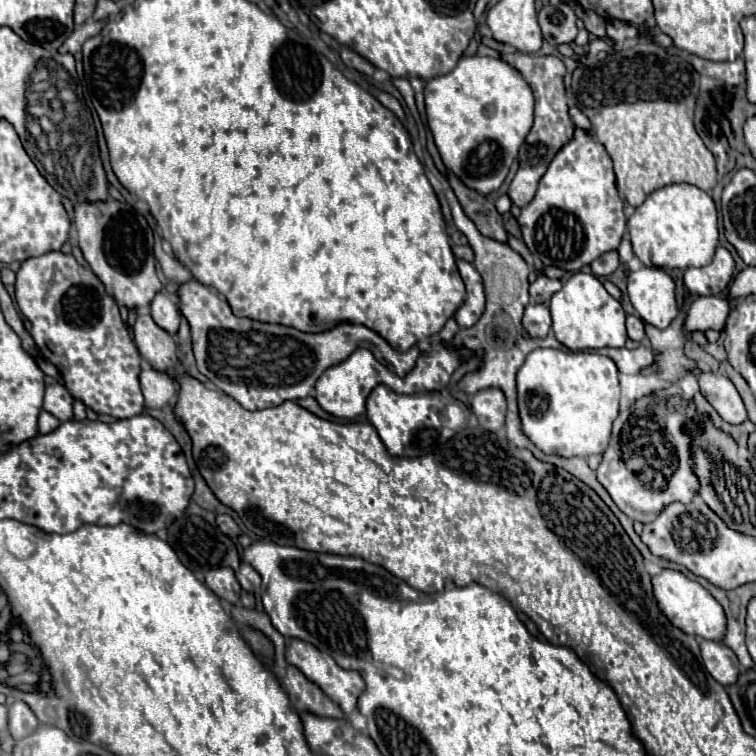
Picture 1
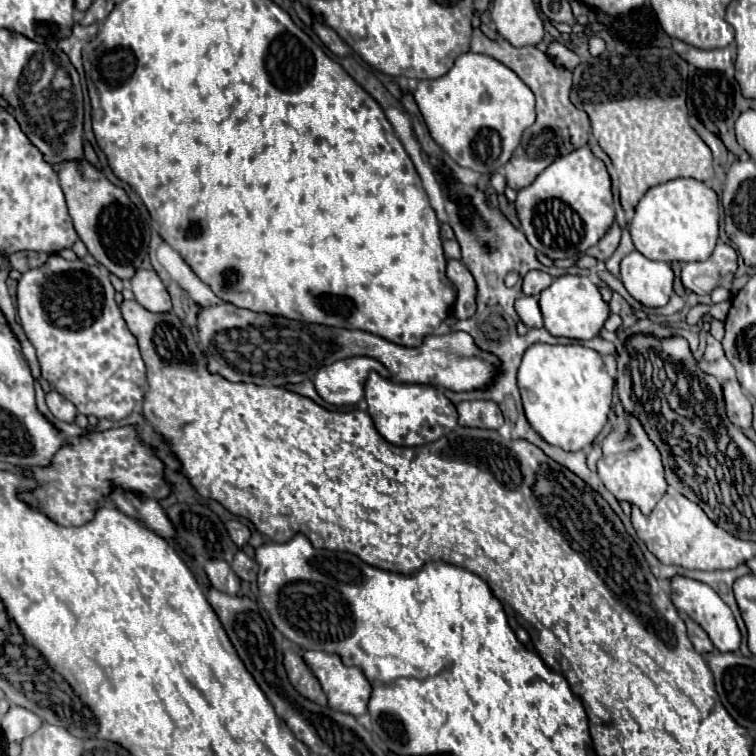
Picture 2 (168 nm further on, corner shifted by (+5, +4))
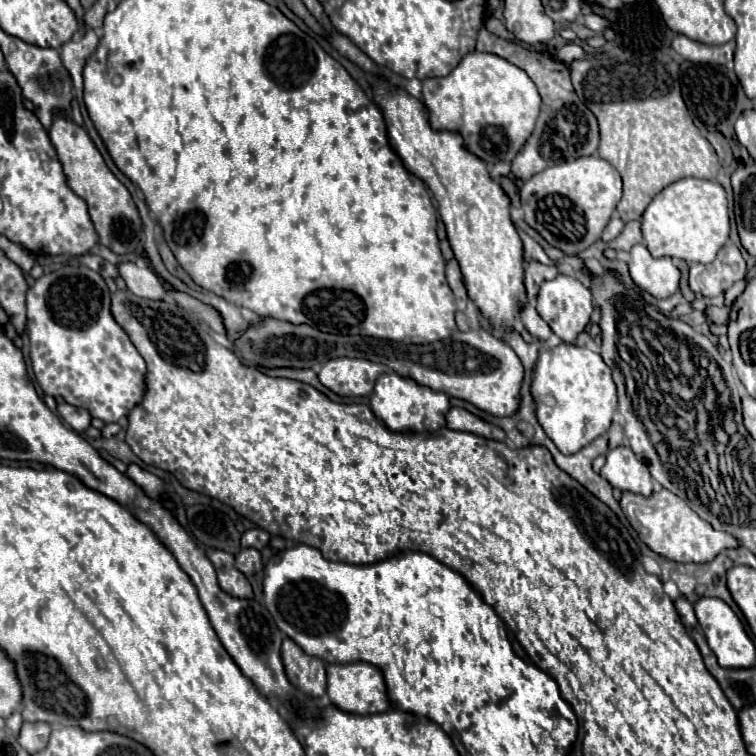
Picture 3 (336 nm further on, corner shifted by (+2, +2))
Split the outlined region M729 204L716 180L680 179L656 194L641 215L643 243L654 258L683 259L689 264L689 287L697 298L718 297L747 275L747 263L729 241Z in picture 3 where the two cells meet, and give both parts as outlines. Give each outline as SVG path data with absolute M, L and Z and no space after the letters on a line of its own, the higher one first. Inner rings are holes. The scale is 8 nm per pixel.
M680 179L680 181L668 185L660 193L656 194L641 215L643 243L654 258L683 259L688 264L702 263L707 265L712 263L722 246L729 242L730 222L728 208L726 191L716 180Z
M726 242L712 263L689 264L689 287L697 298L718 297L747 275L746 261L732 242Z

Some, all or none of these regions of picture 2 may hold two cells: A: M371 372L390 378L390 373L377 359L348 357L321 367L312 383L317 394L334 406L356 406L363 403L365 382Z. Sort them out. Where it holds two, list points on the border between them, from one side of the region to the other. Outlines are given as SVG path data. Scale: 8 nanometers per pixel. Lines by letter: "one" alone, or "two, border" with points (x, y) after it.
A: one

